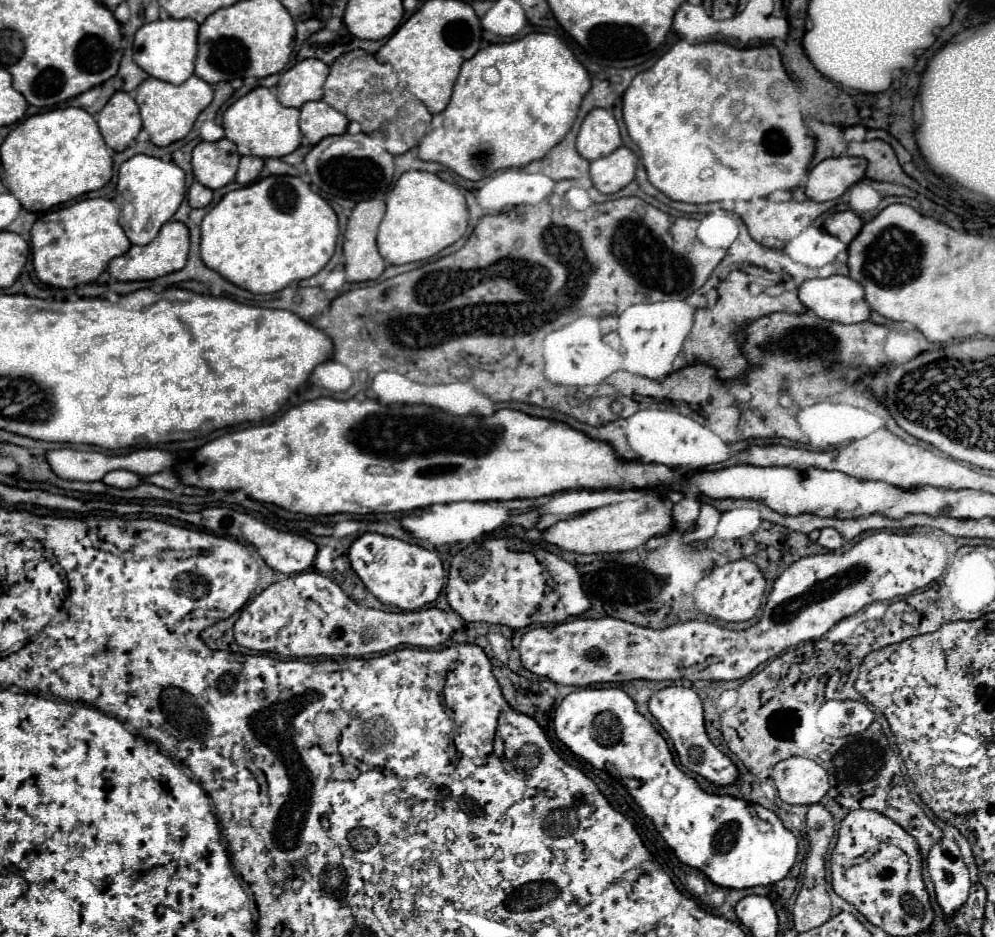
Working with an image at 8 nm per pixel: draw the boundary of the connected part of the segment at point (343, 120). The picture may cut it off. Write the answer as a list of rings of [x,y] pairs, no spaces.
[[[324,100],[316,102],[306,102],[300,108],[300,130],[304,138],[314,146],[326,136],[334,134],[344,134],[348,126],[348,118],[328,106]]]

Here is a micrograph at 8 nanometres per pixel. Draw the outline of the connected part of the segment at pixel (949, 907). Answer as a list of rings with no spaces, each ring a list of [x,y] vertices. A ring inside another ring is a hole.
[[[942,838],[932,846],[928,854],[928,872],[934,880],[936,900],[944,914],[958,910],[968,898],[970,878],[960,848],[954,840]]]

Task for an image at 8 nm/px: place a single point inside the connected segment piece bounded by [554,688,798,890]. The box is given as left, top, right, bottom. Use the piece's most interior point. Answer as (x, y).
(737, 844)

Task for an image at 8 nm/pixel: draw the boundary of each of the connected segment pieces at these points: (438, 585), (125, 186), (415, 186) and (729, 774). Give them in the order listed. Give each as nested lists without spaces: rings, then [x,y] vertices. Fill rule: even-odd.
[[[362,534],[348,552],[354,572],[360,576],[364,586],[382,602],[402,610],[418,610],[438,598],[444,586],[442,560],[422,546],[408,544],[382,534]]]
[[[136,154],[126,160],[118,170],[118,186],[116,186],[116,202],[120,204],[120,220],[118,224],[126,232],[132,244],[150,244],[160,228],[174,216],[180,202],[186,196],[184,170],[174,162],[164,162],[154,156]]]
[[[410,170],[386,196],[386,214],[378,228],[378,250],[388,264],[420,262],[452,246],[468,228],[468,208],[462,192],[436,174]]]
[[[668,686],[658,690],[652,698],[650,698],[650,714],[660,722],[660,726],[668,732],[668,736],[674,742],[674,748],[678,752],[680,762],[690,768],[692,772],[704,776],[706,780],[714,782],[716,786],[726,786],[732,784],[738,778],[738,770],[732,764],[732,760],[722,754],[708,738],[706,730],[704,730],[704,718],[702,718],[702,702],[698,698],[698,694],[692,688],[684,688],[684,686]]]

